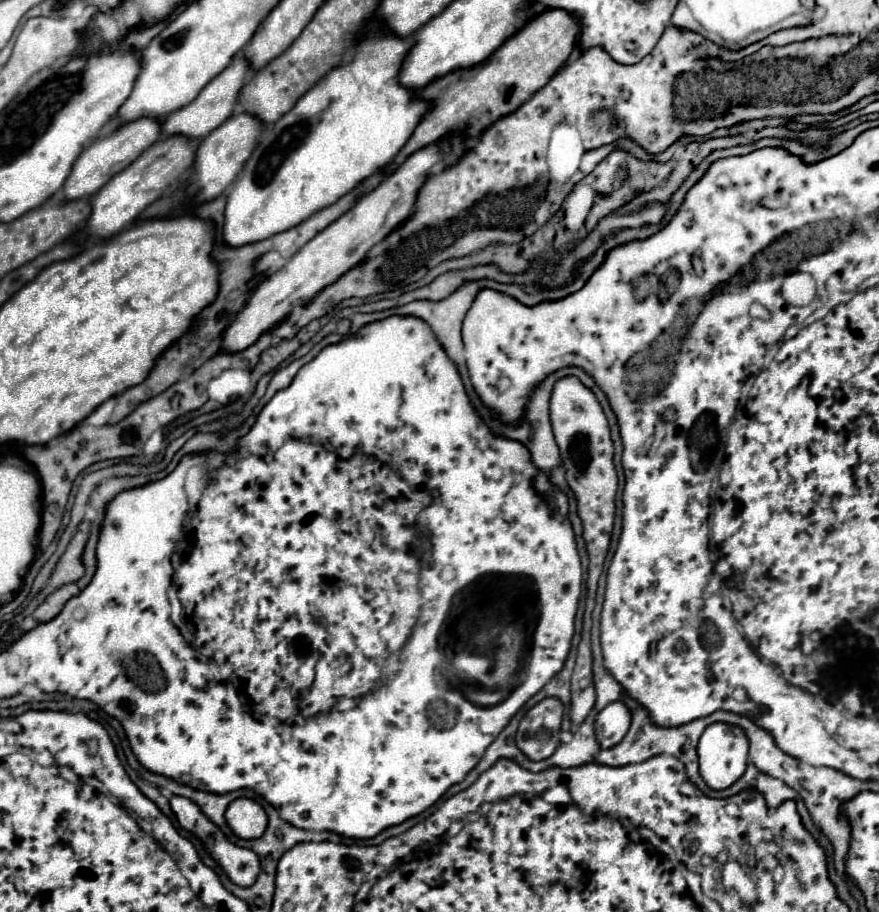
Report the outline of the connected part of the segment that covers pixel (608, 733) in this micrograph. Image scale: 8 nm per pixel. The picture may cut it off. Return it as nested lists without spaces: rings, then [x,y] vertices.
[[[614,701],[606,705],[598,715],[596,715],[596,739],[602,749],[610,749],[618,745],[628,727],[630,727],[630,711],[622,701]]]

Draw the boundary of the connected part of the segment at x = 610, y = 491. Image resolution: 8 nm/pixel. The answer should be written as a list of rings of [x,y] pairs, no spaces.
[[[574,377],[560,379],[554,385],[552,399],[550,399],[550,421],[554,429],[556,443],[560,447],[560,455],[566,469],[566,481],[576,495],[578,501],[578,515],[584,527],[584,541],[590,557],[588,565],[588,603],[592,603],[596,595],[598,577],[604,567],[604,559],[610,547],[614,513],[616,513],[616,491],[618,491],[618,475],[612,463],[614,445],[610,439],[610,427],[602,413],[602,407],[594,399],[594,393],[578,383]]]

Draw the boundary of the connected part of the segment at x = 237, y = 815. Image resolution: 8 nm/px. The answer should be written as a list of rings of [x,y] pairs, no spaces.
[[[246,797],[234,799],[228,805],[226,821],[230,829],[242,839],[256,839],[258,835],[262,835],[262,831],[266,831],[268,823],[264,809],[256,801]]]

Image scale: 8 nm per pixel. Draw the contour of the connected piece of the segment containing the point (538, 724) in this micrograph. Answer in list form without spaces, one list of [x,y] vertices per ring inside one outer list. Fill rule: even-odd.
[[[548,697],[536,703],[522,717],[516,733],[516,745],[530,761],[548,759],[560,745],[562,711],[564,707],[560,699]]]

